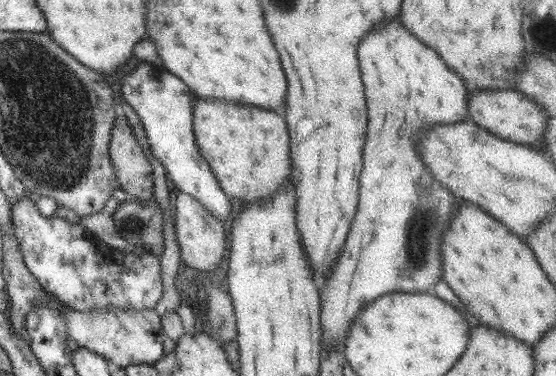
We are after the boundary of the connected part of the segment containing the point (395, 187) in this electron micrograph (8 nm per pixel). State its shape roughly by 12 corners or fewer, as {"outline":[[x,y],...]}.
{"outline":[[398,18],[358,41],[358,203],[321,350],[387,293],[432,292],[455,197],[415,136],[468,91]]}

